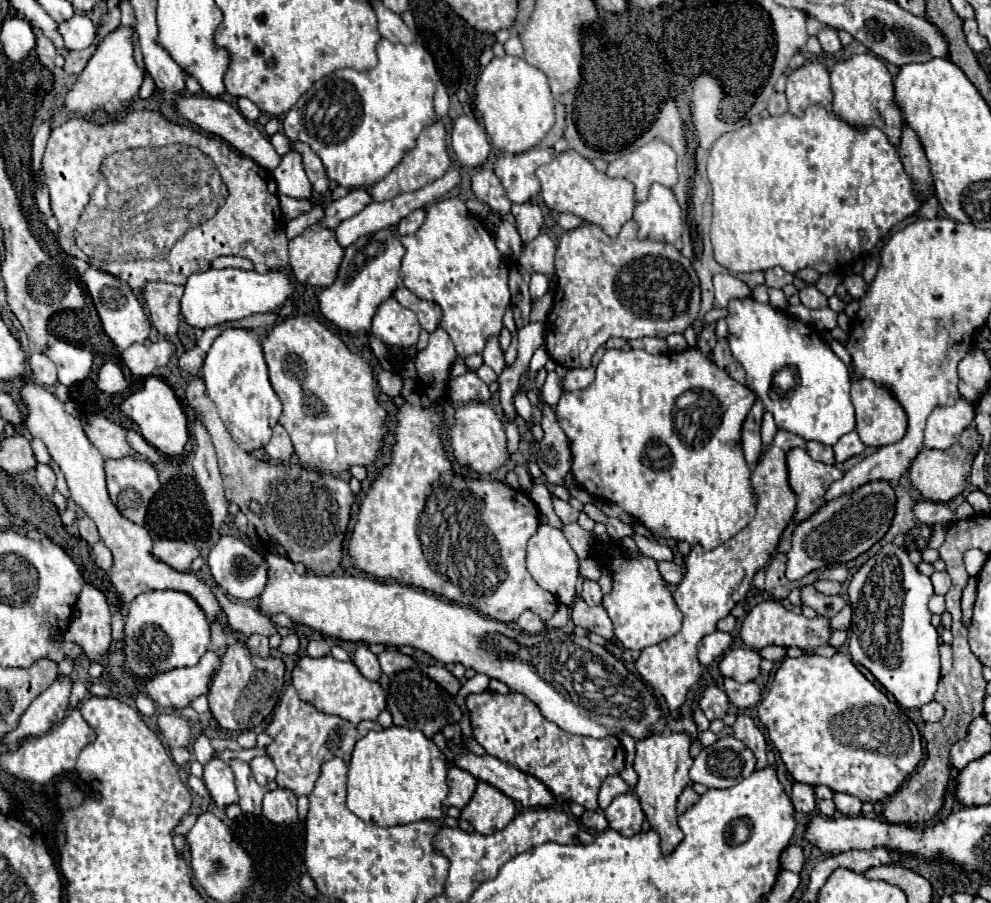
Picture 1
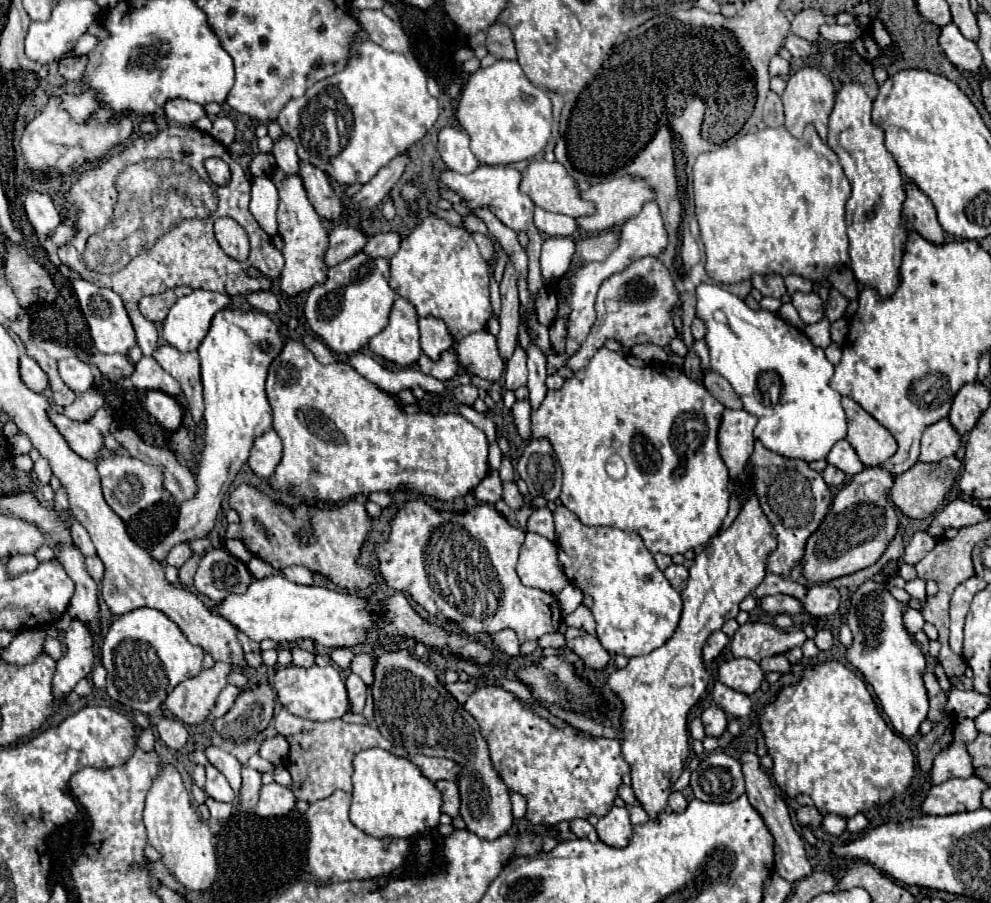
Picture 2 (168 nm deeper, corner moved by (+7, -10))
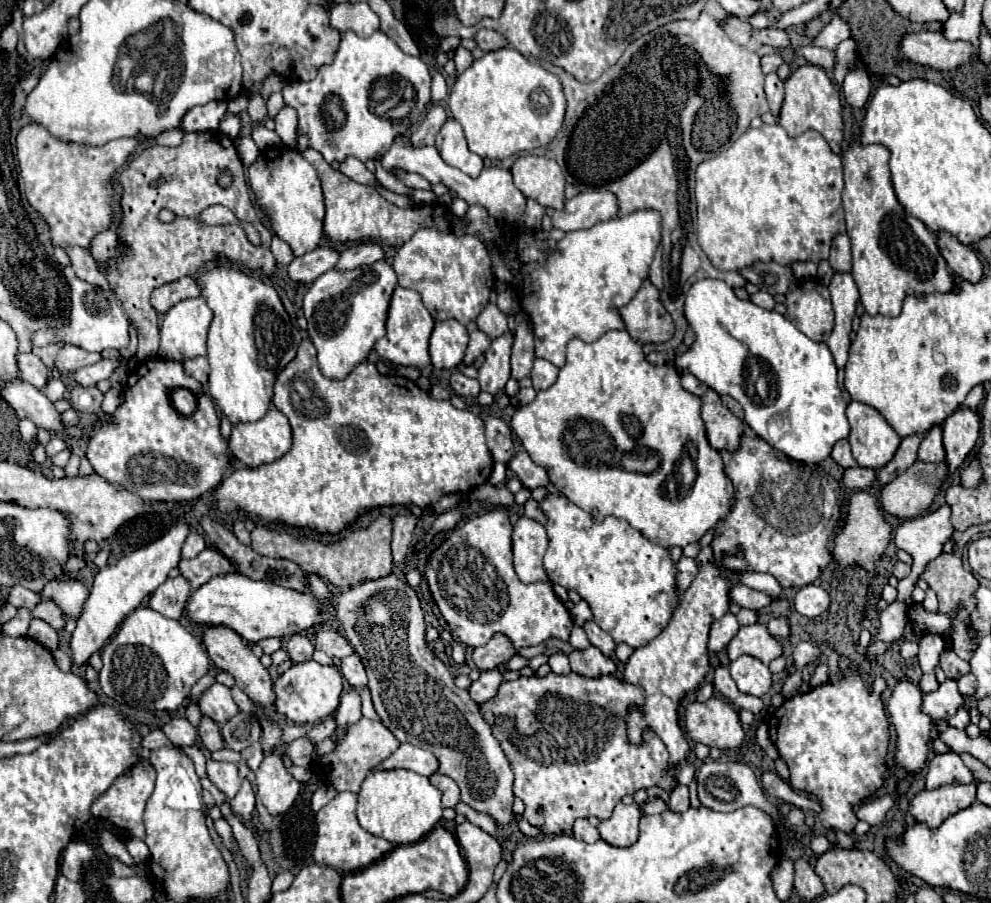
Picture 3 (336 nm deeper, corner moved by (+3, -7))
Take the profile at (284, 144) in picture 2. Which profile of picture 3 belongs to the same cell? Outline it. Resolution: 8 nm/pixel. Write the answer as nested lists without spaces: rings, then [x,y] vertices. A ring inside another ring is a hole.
[[[284,107],[274,121],[276,121],[276,133],[282,139],[282,145],[298,147],[298,133],[296,133],[298,119],[296,119],[296,111],[292,111],[292,107]]]

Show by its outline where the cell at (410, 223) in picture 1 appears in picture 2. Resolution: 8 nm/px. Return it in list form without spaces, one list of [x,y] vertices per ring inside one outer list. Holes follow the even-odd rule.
[[[390,232],[390,234],[376,234],[372,236],[362,252],[368,254],[368,256],[382,256],[382,258],[392,258],[396,254],[396,250],[400,248],[400,236],[396,232]]]

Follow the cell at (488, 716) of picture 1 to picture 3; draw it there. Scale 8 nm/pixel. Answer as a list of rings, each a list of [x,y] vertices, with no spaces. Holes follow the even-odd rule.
[[[578,673],[546,677],[518,677],[514,681],[504,681],[496,697],[484,705],[480,711],[492,727],[492,735],[502,745],[504,755],[514,771],[514,795],[526,805],[524,819],[532,825],[546,829],[546,833],[572,833],[572,823],[578,817],[598,817],[608,819],[614,805],[620,803],[624,795],[632,795],[638,789],[658,785],[666,791],[674,789],[674,779],[668,773],[668,751],[660,739],[650,735],[644,745],[632,747],[626,737],[626,709],[628,705],[640,705],[644,693],[640,687],[614,679],[610,675],[584,677]]]

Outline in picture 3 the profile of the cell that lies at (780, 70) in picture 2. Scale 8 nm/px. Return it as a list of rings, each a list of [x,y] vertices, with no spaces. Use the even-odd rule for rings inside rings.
[[[766,55],[766,57],[762,57],[762,71],[774,73],[782,63],[784,63],[784,59],[780,55]]]

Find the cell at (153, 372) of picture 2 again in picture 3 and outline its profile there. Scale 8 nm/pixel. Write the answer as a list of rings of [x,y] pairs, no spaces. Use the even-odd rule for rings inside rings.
[[[148,359],[134,369],[126,381],[124,399],[120,407],[114,411],[114,423],[104,423],[102,429],[88,441],[86,451],[88,461],[92,463],[94,471],[104,477],[108,483],[120,485],[128,493],[136,495],[142,503],[176,503],[186,499],[198,499],[200,495],[212,491],[224,471],[228,469],[228,445],[220,435],[220,417],[210,397],[202,395],[202,385],[196,379],[184,375],[180,363],[172,363],[166,359]],[[176,387],[186,387],[196,393],[198,407],[192,415],[182,417],[170,405],[170,391]]]

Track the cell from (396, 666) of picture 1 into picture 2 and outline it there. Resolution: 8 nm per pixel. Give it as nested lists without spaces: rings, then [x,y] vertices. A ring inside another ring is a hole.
[[[356,654],[354,660],[350,662],[350,668],[348,668],[348,670],[350,670],[352,674],[360,676],[366,686],[370,686],[370,684],[374,682],[374,672],[372,672],[372,668],[374,668],[374,658],[372,658],[370,654]]]

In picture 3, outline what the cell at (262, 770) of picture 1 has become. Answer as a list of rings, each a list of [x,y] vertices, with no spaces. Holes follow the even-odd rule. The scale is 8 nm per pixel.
[[[242,779],[242,787],[240,787],[238,795],[234,799],[230,799],[230,807],[236,813],[240,813],[244,819],[250,819],[254,805],[256,805],[256,795],[254,795],[252,783],[250,783],[250,779]]]

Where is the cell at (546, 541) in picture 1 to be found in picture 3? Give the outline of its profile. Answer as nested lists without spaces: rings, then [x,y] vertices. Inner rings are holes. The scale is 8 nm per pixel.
[[[526,515],[520,517],[512,533],[512,553],[514,553],[514,569],[522,583],[536,583],[536,581],[552,583],[542,563],[546,549],[548,549],[546,529],[534,519],[528,519]]]

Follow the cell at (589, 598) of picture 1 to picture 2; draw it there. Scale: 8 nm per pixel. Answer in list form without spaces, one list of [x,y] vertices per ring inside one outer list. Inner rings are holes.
[[[580,604],[572,614],[568,614],[566,618],[564,618],[564,622],[566,622],[566,626],[572,626],[572,628],[580,628],[580,630],[586,630],[588,634],[592,634],[592,636],[596,636],[596,626],[594,626],[594,618],[592,618],[592,612],[584,606],[584,604]]]

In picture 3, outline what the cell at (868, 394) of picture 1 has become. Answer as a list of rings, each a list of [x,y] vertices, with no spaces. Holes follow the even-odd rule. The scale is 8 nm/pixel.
[[[860,401],[848,403],[846,417],[850,423],[848,441],[858,465],[870,469],[884,467],[900,447],[898,433],[876,409]]]

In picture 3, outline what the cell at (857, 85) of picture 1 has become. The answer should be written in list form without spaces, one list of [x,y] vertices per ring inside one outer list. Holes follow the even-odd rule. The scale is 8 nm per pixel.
[[[860,139],[850,141],[848,149],[842,151],[846,183],[842,205],[852,241],[852,275],[860,289],[860,301],[870,315],[896,317],[906,295],[950,291],[952,279],[938,251],[936,235],[920,219],[906,213],[896,199],[888,155],[890,151],[884,145],[864,145]]]

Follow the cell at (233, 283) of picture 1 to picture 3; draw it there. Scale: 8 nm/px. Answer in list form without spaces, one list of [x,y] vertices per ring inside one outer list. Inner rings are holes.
[[[204,297],[176,303],[162,319],[160,355],[178,361],[206,355],[206,333],[210,321],[212,309]]]

